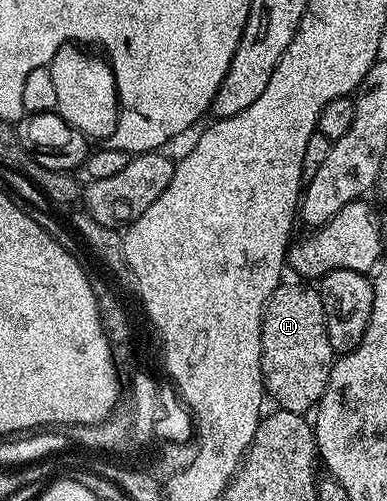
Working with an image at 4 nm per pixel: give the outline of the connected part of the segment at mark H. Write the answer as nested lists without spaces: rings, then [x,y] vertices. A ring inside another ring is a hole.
[[[294,281],[288,286],[287,283],[280,284],[271,293],[263,310],[263,384],[270,401],[272,398],[278,409],[306,415],[318,407],[329,384],[331,364],[337,355],[329,344],[327,317],[318,289],[314,285]]]

